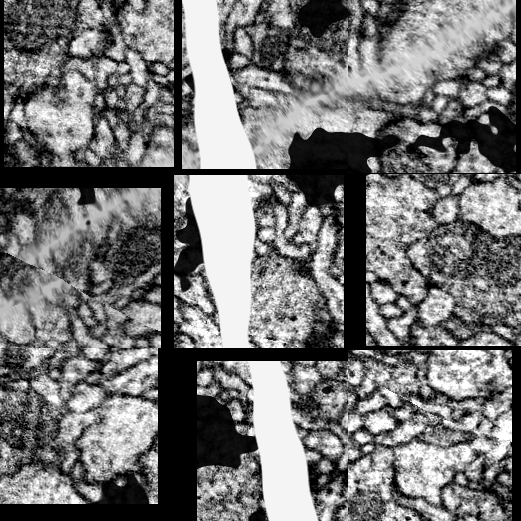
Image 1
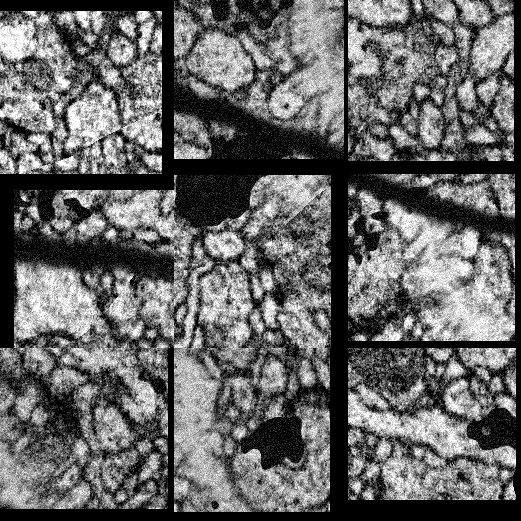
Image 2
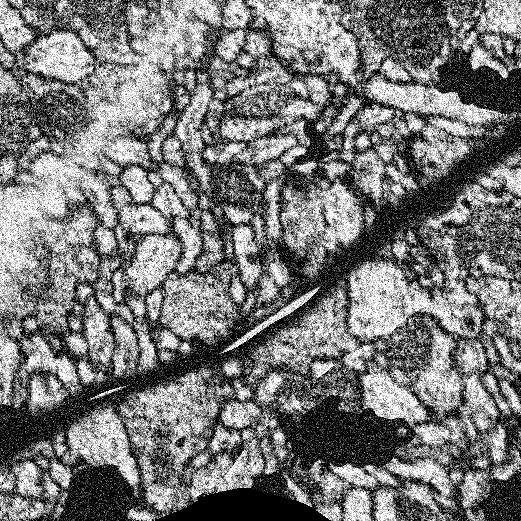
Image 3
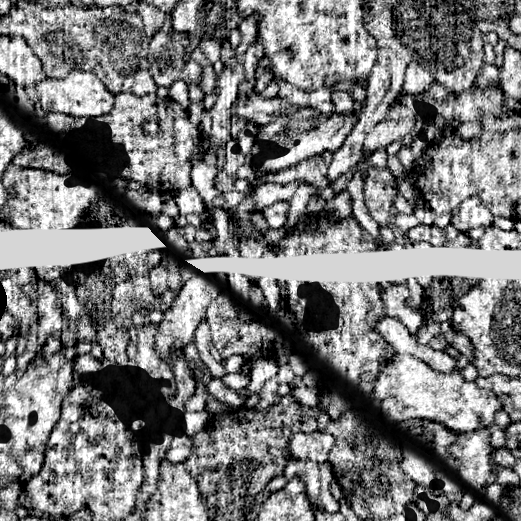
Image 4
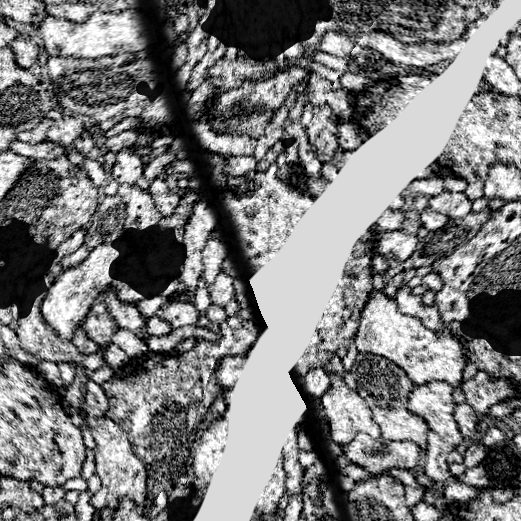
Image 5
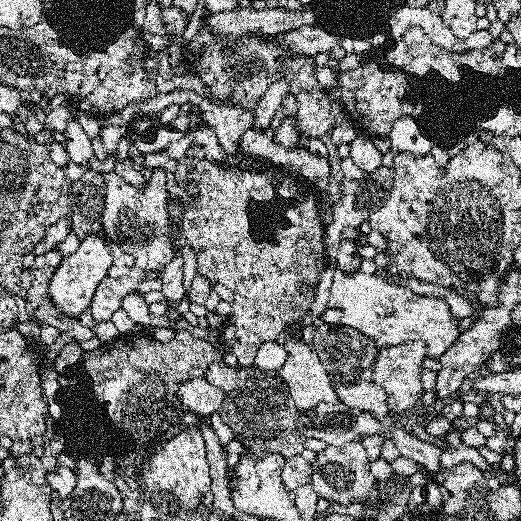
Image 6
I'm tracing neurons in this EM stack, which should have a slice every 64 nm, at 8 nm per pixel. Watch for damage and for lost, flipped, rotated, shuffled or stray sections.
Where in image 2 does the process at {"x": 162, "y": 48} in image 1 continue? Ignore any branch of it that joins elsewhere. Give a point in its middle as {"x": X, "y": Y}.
{"x": 408, "y": 487}

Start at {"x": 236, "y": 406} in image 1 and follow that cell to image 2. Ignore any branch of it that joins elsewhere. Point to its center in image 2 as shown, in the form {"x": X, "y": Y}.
{"x": 446, "y": 57}

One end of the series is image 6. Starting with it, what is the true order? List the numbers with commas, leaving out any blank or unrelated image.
6, 5, 4, 3, 2, 1

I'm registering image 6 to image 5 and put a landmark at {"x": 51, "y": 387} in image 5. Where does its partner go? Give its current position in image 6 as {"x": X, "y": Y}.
{"x": 42, "y": 347}

